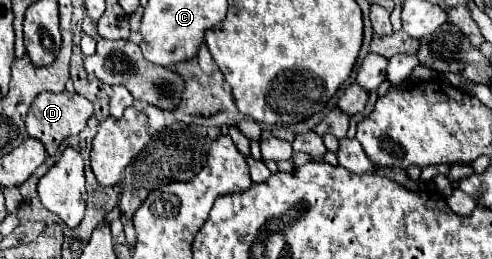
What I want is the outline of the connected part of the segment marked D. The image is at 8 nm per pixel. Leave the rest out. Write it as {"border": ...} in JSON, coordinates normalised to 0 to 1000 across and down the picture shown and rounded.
{"border":[[[140,351],[83,359],[79,375],[71,375],[55,436],[55,521],[83,544],[96,575],[96,598],[108,606],[128,537],[136,537],[140,521],[161,521],[173,498],[185,436],[189,436],[189,405],[173,375],[161,375],[157,359],[140,359]]]}

